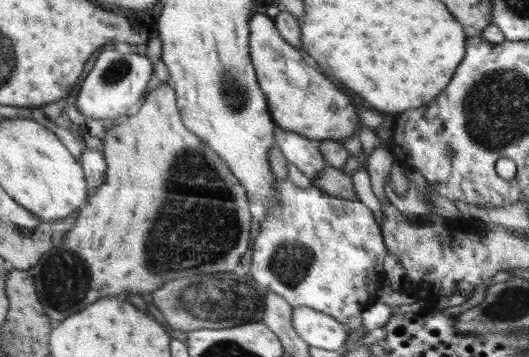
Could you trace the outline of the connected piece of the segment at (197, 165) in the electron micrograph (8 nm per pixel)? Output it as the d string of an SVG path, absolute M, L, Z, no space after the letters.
M171 83L168 84L161 84L161 86L157 86L155 90L151 90L147 96L144 96L144 99L139 104L139 106L133 110L131 113L129 113L126 117L124 117L122 120L119 120L118 124L114 127L111 127L108 131L106 131L106 135L104 136L104 139L99 143L100 149L103 153L103 156L106 160L107 170L105 172L105 182L97 188L97 192L95 194L89 194L89 199L87 200L87 206L85 208L81 208L78 211L77 219L75 219L75 223L73 223L73 227L67 231L67 234L65 234L65 237L63 237L63 241L61 244L59 244L59 247L55 246L54 248L51 248L51 250L43 253L39 257L39 261L37 261L37 264L33 265L33 268L31 268L30 272L31 275L34 277L34 284L37 286L37 294L39 296L39 299L42 303L42 308L45 310L48 317L50 317L50 320L52 321L53 325L56 325L60 322L63 322L65 318L69 318L71 314L75 314L75 312L79 312L81 308L85 308L85 306L89 306L89 304L93 304L97 298L107 298L107 296L115 296L115 298L119 298L119 296L123 296L123 299L127 300L125 296L127 294L137 294L137 296L141 296L141 294L149 294L149 292L153 292L154 290L157 290L157 288L161 288L163 284L167 284L167 281L171 280L177 280L179 278L187 278L190 276L195 275L208 275L211 273L222 273L222 272L231 272L235 270L235 267L240 264L241 257L248 249L249 245L249 234L251 230L251 213L249 212L249 202L247 198L247 194L245 192L245 188L239 184L238 180L231 174L231 171L229 171L229 168L227 168L227 164L225 162L221 161L219 162L219 156L211 150L210 146L207 146L203 140L199 140L193 132L190 130L187 130L185 128L185 124L182 122L181 114L179 113L179 110L176 106L176 94L175 90L173 90L173 86Z

